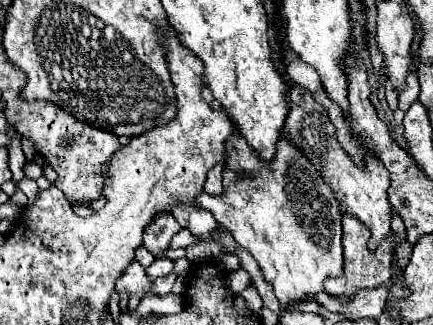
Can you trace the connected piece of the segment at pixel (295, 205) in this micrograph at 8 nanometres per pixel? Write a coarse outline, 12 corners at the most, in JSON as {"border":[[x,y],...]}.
{"border":[[287,135],[269,161],[227,139],[197,205],[281,305],[343,271],[343,213]]}

